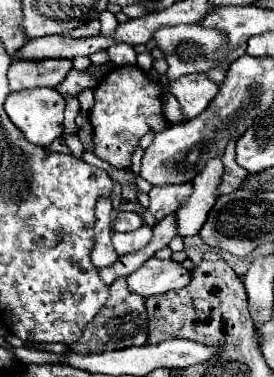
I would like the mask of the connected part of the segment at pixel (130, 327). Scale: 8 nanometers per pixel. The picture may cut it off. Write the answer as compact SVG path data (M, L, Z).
M125 278L117 279L109 289L109 297L105 305L85 326L83 336L69 346L73 352L95 354L95 352L107 352L107 350L123 350L127 346L143 346L147 342L145 299L137 294L131 294Z

